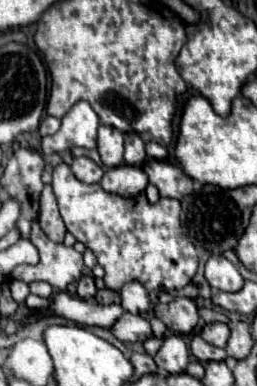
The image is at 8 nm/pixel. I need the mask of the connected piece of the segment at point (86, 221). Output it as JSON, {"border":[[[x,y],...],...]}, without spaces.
{"border":[[[60,163],[54,167],[52,171],[52,187],[54,187],[54,195],[56,201],[60,205],[60,215],[64,219],[66,229],[80,241],[84,243],[98,259],[98,263],[104,267],[106,275],[106,287],[112,291],[120,291],[120,287],[128,281],[138,281],[142,283],[148,291],[156,291],[156,289],[182,289],[186,287],[192,277],[196,275],[196,249],[194,245],[188,241],[188,237],[182,233],[180,229],[180,201],[178,199],[160,199],[160,203],[150,205],[142,195],[134,197],[134,199],[124,199],[124,197],[116,197],[106,193],[100,185],[88,185],[78,181],[70,167],[66,163]]]}

